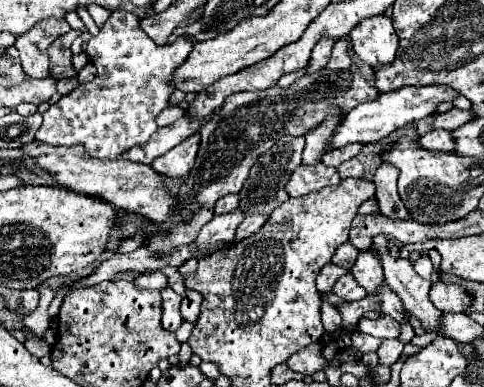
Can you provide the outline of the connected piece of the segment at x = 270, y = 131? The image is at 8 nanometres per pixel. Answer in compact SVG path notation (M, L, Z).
M346 37L338 39L332 51L326 69L330 73L308 73L296 79L290 87L282 89L274 85L268 91L254 91L254 93L234 93L222 109L210 117L206 125L200 127L200 151L196 157L196 165L190 175L184 179L178 195L182 199L198 199L202 203L198 215L194 215L192 223L162 223L162 227L170 227L166 235L154 235L148 239L146 245L152 251L166 253L178 245L192 243L198 237L200 227L214 217L214 203L228 193L238 193L246 183L246 177L260 155L264 155L280 137L292 135L300 137L308 131L316 129L328 115L346 115L356 105L374 101L380 97L378 89L372 87L356 69L354 61L346 53Z

